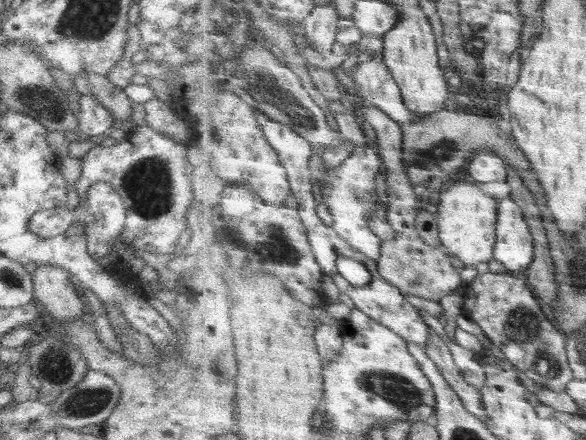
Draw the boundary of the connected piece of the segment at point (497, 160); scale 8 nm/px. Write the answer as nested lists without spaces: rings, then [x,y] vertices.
[[[482,151],[470,160],[466,175],[482,183],[507,181],[509,166],[509,163],[497,153]]]

